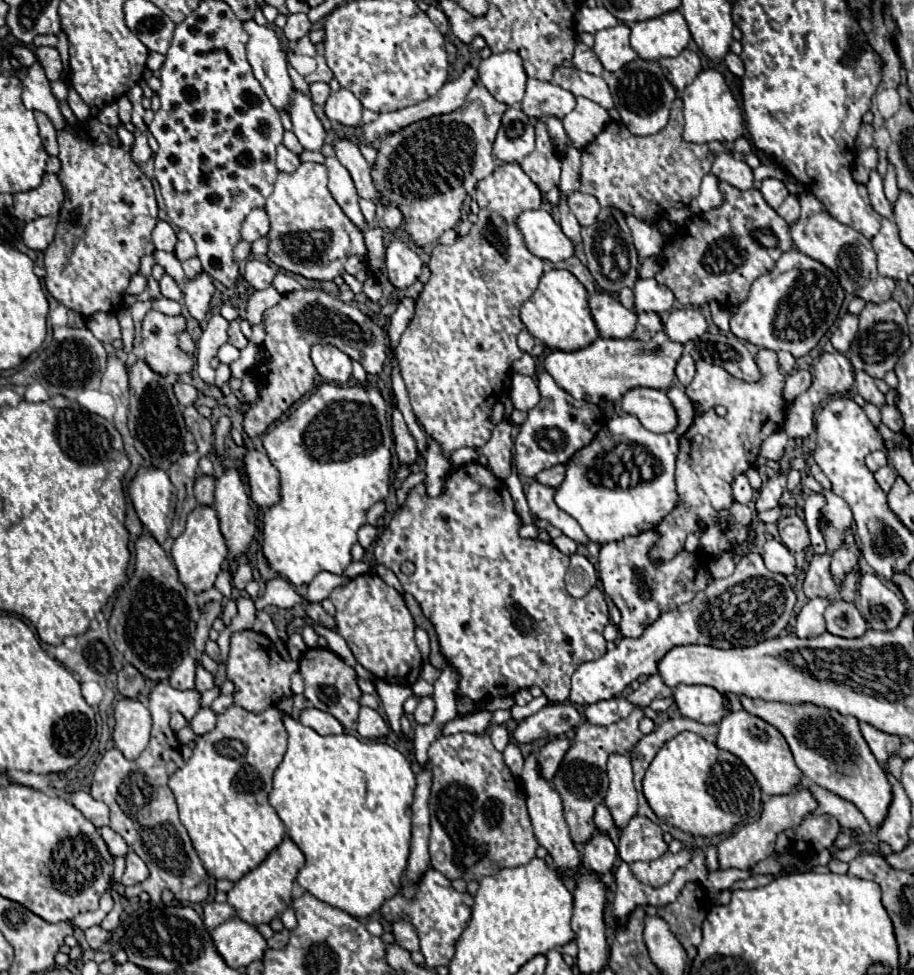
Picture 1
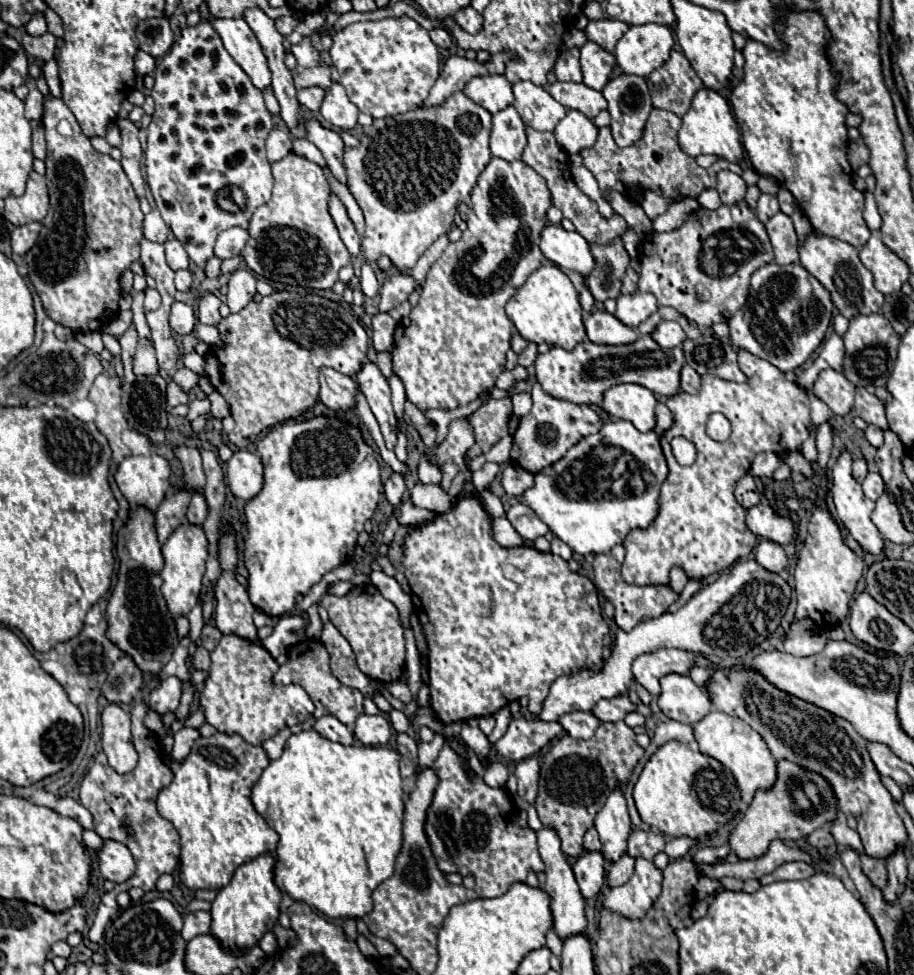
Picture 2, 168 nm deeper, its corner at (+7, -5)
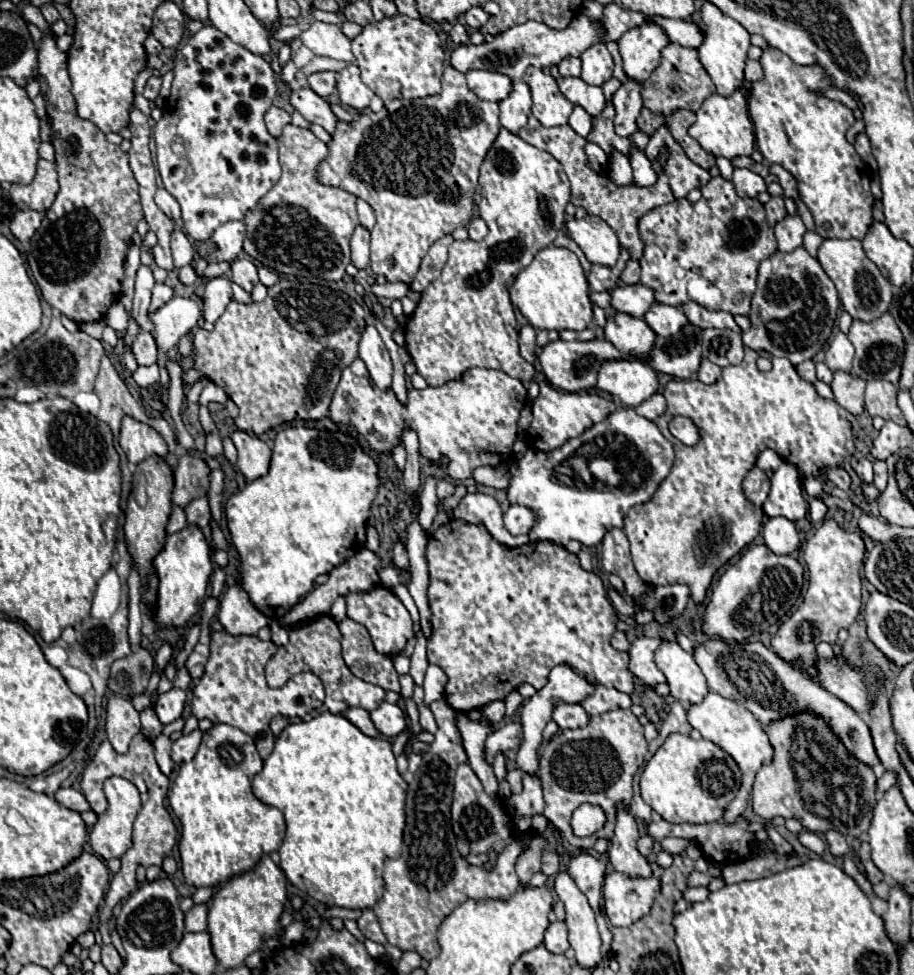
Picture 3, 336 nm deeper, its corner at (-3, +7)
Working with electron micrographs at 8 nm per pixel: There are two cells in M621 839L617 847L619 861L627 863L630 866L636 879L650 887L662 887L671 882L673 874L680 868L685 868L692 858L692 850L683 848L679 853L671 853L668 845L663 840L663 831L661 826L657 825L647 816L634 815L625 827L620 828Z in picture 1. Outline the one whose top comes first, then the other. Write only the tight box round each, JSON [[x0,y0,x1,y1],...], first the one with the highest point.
[[618,815,668,866],[630,848,692,887]]

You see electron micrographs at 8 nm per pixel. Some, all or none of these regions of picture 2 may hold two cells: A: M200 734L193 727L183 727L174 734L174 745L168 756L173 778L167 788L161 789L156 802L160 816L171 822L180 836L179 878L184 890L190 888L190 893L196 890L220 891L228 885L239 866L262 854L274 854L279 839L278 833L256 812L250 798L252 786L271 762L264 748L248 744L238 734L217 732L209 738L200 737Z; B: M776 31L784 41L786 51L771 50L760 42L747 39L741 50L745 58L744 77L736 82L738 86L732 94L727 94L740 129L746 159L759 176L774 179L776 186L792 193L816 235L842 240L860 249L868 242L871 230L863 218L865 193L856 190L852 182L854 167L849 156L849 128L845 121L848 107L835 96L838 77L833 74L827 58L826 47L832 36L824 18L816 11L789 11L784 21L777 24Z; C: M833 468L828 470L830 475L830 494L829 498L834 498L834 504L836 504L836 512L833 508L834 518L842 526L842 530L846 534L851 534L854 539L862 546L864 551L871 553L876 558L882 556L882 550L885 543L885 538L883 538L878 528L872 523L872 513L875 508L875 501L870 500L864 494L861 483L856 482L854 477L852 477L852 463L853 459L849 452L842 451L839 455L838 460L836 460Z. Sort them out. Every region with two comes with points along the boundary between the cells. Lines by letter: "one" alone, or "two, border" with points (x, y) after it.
A: two, border (199, 736), (193, 742), (188, 755), (182, 761), (170, 762)
B: one
C: one

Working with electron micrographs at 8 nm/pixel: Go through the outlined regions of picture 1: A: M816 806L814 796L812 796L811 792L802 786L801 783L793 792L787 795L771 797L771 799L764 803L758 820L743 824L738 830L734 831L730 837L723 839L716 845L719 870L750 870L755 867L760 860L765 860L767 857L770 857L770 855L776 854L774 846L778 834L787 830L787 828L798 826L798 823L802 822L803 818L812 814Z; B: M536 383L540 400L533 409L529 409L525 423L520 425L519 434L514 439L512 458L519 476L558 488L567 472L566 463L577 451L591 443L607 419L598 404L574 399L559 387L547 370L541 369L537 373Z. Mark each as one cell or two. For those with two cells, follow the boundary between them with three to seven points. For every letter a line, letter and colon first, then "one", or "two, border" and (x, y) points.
A: one
B: two, border (565, 464), (555, 464), (546, 468), (536, 479)

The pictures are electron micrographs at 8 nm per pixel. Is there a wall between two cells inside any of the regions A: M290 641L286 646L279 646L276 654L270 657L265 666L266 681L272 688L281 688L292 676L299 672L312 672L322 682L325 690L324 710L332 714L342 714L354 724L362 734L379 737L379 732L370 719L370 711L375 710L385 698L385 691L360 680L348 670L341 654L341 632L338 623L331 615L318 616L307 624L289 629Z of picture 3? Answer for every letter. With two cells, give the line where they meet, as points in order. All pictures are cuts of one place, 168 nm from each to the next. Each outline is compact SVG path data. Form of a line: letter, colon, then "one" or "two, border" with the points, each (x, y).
A: two, border (369, 712), (361, 707), (352, 706), (347, 707), (340, 713)

